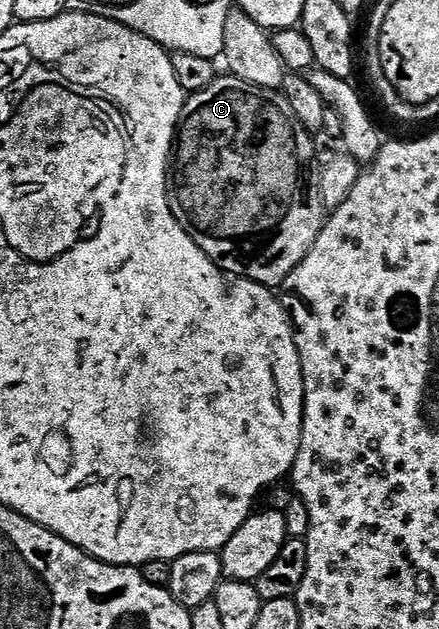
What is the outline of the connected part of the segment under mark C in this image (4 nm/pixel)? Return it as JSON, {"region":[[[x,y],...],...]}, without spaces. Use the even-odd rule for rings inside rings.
{"region":[[[220,75],[210,83],[210,87],[191,94],[185,100],[184,115],[174,142],[174,168],[170,173],[172,214],[178,219],[180,226],[188,232],[190,239],[194,239],[194,243],[198,243],[198,247],[202,247],[202,251],[206,251],[208,258],[217,267],[223,269],[225,274],[236,279],[253,281],[259,285],[280,287],[290,275],[290,271],[294,271],[298,263],[306,259],[310,247],[314,247],[314,239],[318,239],[326,220],[326,210],[322,195],[319,194],[317,174],[314,171],[312,174],[312,169],[317,168],[312,139],[313,134],[304,129],[302,123],[298,123],[298,115],[294,115],[290,103],[279,89],[263,89],[231,75]]]}

